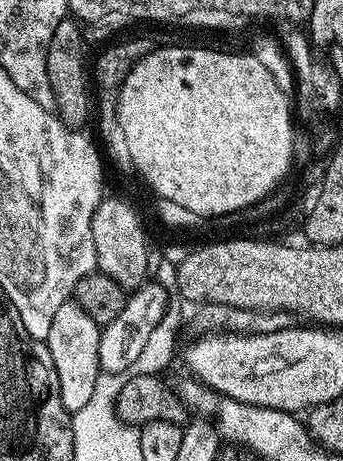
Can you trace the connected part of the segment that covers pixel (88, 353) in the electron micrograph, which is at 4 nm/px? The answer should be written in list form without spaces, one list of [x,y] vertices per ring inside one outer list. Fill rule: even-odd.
[[[69,299],[66,303],[62,303],[62,307],[58,307],[58,311],[54,315],[53,323],[50,326],[50,335],[47,339],[47,347],[50,351],[50,359],[54,359],[54,371],[58,371],[58,391],[62,391],[62,407],[66,407],[68,413],[74,414],[82,411],[82,407],[86,407],[86,403],[90,403],[90,395],[94,395],[94,383],[98,383],[101,375],[100,360],[98,359],[98,343],[100,342],[101,326],[94,323],[94,319],[90,319],[90,315],[86,315],[86,311],[82,311],[82,307],[78,305],[75,299]]]

